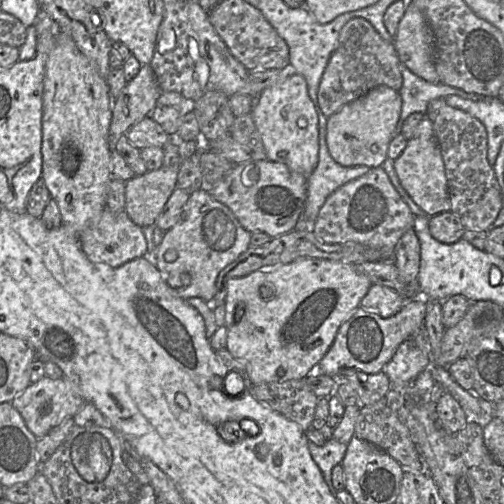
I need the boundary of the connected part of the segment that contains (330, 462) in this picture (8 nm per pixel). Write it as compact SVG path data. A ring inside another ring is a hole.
M331 439L329 441L326 440L323 446L317 446L315 443L309 441L308 448L332 495L336 496L336 489L334 489L332 484L332 469L335 465L342 462L347 444Z

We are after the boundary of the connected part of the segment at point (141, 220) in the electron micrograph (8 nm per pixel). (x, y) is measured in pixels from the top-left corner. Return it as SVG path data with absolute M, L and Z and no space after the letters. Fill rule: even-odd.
M161 166L126 182L125 211L139 227L155 225L168 198L176 188L178 170Z

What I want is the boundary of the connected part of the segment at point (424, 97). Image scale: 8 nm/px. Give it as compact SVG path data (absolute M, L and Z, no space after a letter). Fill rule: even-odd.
M408 67L406 68L409 70L409 72L411 72L416 78L418 78L421 81L415 81L415 88L411 90L411 93L404 93L404 95L401 95L401 88L399 91L397 91L402 99L402 109L401 109L400 118L398 120L393 137L395 137L397 134L401 132L403 123L410 114L415 113L415 112L425 113L427 111L428 104L434 99L440 99L440 98L445 99L446 97L450 95L457 95L462 98L471 99L471 100L478 100L480 98L486 98L481 95L467 93L461 89L454 88L447 84L428 82L422 79L421 77L417 76L416 74L414 74Z

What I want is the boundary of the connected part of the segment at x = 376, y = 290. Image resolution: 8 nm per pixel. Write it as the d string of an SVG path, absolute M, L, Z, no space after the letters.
M373 284L362 299L360 306L382 318L389 318L398 313L406 301L393 289Z

